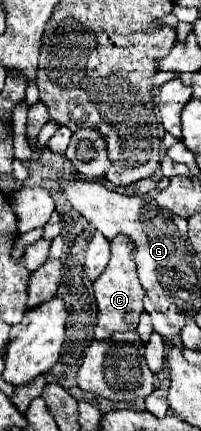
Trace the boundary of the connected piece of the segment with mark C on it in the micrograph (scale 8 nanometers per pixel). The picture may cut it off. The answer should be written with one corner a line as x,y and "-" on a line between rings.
118,235
112,241
112,257
106,267
106,273
98,277
98,283
94,283
94,297
98,305
98,321
94,329
94,339
102,341
108,339
112,333
120,331
136,331
140,313
144,311
142,307
142,297
144,289
140,287
140,281
136,277
136,265
132,261
132,245
126,241
126,235

